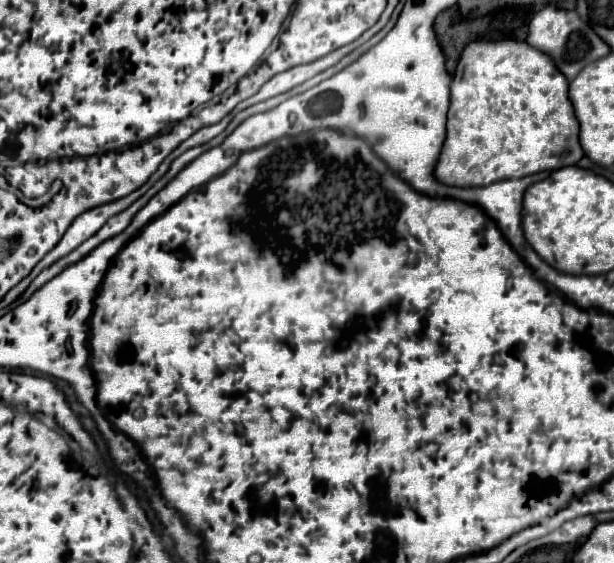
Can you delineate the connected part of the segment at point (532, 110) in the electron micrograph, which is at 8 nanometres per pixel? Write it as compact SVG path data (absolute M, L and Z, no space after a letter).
M513 38L473 40L465 46L451 82L447 138L435 166L439 182L453 186L485 186L505 178L523 178L541 170L571 166L583 156L577 116L569 102L569 80L547 54Z

